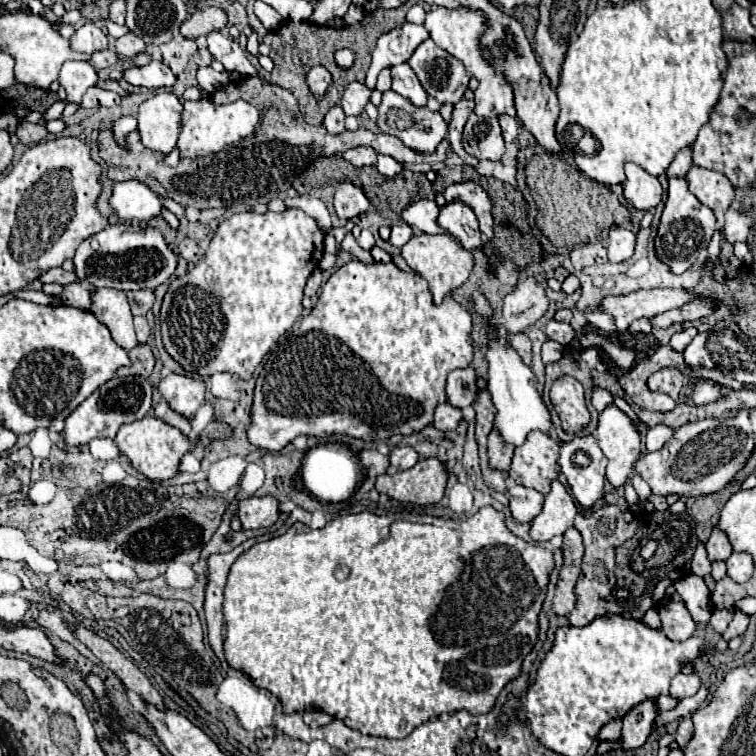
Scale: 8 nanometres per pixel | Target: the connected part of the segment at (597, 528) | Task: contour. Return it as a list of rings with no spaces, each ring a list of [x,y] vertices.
[[[603,505],[599,509],[593,509],[589,513],[577,513],[573,527],[581,533],[585,553],[581,563],[581,573],[577,577],[575,593],[577,593],[577,605],[569,613],[569,623],[575,627],[589,625],[595,617],[607,615],[607,613],[623,613],[625,605],[619,599],[613,599],[613,593],[617,589],[615,585],[615,549],[625,543],[625,539],[631,539],[637,529],[637,517],[633,513],[621,511],[617,505]]]

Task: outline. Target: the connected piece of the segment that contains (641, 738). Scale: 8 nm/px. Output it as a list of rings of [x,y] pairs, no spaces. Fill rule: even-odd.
[[[643,701],[641,705],[633,707],[625,717],[623,717],[623,731],[621,731],[621,741],[619,743],[599,743],[597,755],[603,755],[613,749],[637,749],[641,747],[649,735],[651,735],[651,725],[657,717],[657,705],[653,701]]]

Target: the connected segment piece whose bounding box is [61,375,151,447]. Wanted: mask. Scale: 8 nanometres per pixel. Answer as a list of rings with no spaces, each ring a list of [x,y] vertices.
[[[113,377],[105,385],[101,385],[97,391],[93,391],[77,409],[65,419],[65,427],[61,431],[67,445],[79,447],[89,443],[91,439],[105,437],[115,439],[115,433],[121,425],[139,421],[147,415],[151,409],[151,385],[143,377]]]

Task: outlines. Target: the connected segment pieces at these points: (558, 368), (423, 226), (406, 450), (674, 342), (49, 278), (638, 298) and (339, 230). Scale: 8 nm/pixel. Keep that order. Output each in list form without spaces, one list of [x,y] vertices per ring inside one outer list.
[[[583,349],[583,351],[571,351],[571,353],[567,353],[561,361],[557,361],[557,363],[549,363],[547,365],[547,383],[545,383],[544,390],[542,392],[542,398],[544,403],[547,405],[550,413],[553,425],[557,428],[558,438],[566,443],[573,439],[574,435],[569,435],[561,428],[561,422],[559,421],[559,416],[555,412],[553,405],[551,405],[549,391],[551,385],[553,385],[553,381],[557,379],[557,377],[561,377],[561,375],[571,375],[571,377],[575,377],[579,383],[583,385],[585,391],[585,400],[588,404],[588,409],[591,414],[591,421],[588,426],[582,431],[580,436],[585,436],[590,433],[595,433],[595,429],[597,429],[598,425],[598,417],[599,413],[595,411],[591,404],[591,391],[595,389],[595,387],[601,387],[601,389],[607,389],[613,397],[619,397],[619,395],[625,395],[623,391],[621,391],[621,387],[617,385],[617,375],[611,375],[611,369],[609,369],[609,365],[605,365],[605,361],[601,359],[601,353],[597,351],[597,349]]]
[[[421,199],[413,205],[409,205],[405,211],[403,211],[403,219],[419,229],[421,233],[431,233],[431,235],[441,235],[445,233],[445,229],[441,229],[437,225],[437,213],[439,213],[439,207],[435,205],[435,201],[429,201],[429,199]]]
[[[405,445],[393,447],[389,457],[391,457],[391,467],[395,467],[395,469],[411,469],[419,461],[417,451],[413,447],[405,447]]]
[[[689,327],[689,329],[683,329],[683,331],[679,331],[679,333],[675,333],[673,337],[671,337],[671,341],[669,341],[669,347],[673,349],[673,351],[683,351],[693,338],[698,334],[698,330],[695,327]]]
[[[55,267],[55,269],[45,271],[45,273],[39,277],[39,281],[41,281],[41,283],[69,285],[69,283],[75,283],[75,281],[79,281],[79,279],[75,277],[75,273],[69,273],[69,271],[65,271],[65,269],[61,269],[61,267]]]
[[[651,289],[635,291],[623,297],[605,297],[603,311],[611,313],[617,323],[617,331],[625,331],[631,321],[641,317],[655,317],[669,309],[677,309],[689,301],[697,299],[695,293],[687,289]]]
[[[360,216],[354,217],[353,219],[349,220],[344,227],[332,227],[328,231],[324,231],[325,234],[333,235],[338,243],[341,244],[343,238],[348,232],[351,232],[354,226],[356,226],[360,221]]]

